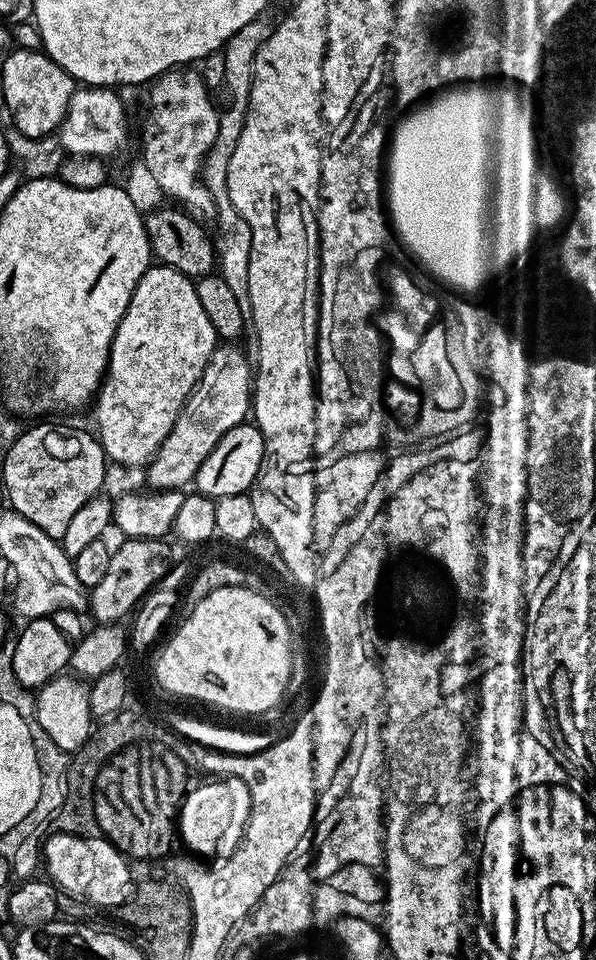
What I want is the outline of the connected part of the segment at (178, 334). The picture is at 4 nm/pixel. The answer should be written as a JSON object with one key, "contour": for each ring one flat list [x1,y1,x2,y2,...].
{"contour":[[163,266,149,267,148,273,138,282,130,298,130,306,112,339,108,355,108,371,100,390,94,397,96,404,95,435,104,447,105,457,128,468,147,465,162,442,170,434,178,414,188,401,188,395,196,389,210,362,210,354,216,349,218,337,206,310,198,302,195,283,178,270]]}

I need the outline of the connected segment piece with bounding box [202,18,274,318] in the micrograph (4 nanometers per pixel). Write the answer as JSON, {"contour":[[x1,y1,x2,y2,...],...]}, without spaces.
{"contour":[[257,18,250,21,246,26,242,26,242,30,238,30,238,34,234,34,224,44,222,49,224,84,228,87,228,96,232,99,232,105,219,113,220,129,212,148,208,155,204,157,202,169,203,184,213,196,213,202,216,203,214,224,220,227,218,248,222,255,218,260,218,272,229,284,230,290,234,290,234,299,237,300,238,306,246,318,251,317,252,314,250,310,250,242,252,241,252,231,246,222,246,218,242,218,242,214,238,214,238,210,230,202,230,194,226,190,226,169,230,166,230,154,234,154,234,146,242,134,244,114,248,111,248,99,252,89,256,55,266,42,266,38,270,38,274,27,273,21,264,19]]}

